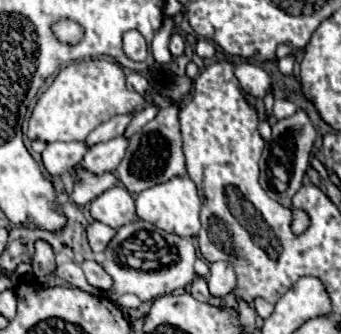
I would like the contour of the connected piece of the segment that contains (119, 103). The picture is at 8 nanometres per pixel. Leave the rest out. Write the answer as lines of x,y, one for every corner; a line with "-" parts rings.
86,58
62,68
50,88
40,96
28,122
28,138
44,142
86,140
96,126
108,122
112,116
140,112
144,108
146,102
142,96
126,88
126,74
118,62

